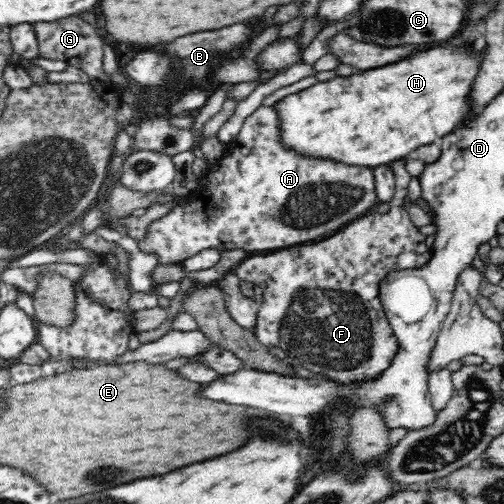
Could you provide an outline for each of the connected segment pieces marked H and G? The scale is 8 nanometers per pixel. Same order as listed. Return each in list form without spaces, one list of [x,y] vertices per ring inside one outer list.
[[[434,48],[412,56],[410,60],[356,71],[351,76],[340,76],[289,94],[274,104],[278,114],[278,140],[283,146],[291,148],[303,158],[310,160],[329,160],[346,166],[374,168],[391,163],[399,158],[412,156],[419,146],[439,142],[455,130],[468,112],[467,94],[479,67],[478,52],[470,50],[442,50]]]
[[[66,16],[52,22],[35,22],[31,24],[38,40],[39,57],[46,60],[62,60],[87,74],[89,81],[111,84],[111,77],[104,71],[103,34],[96,32],[94,25],[82,21],[78,16]]]

